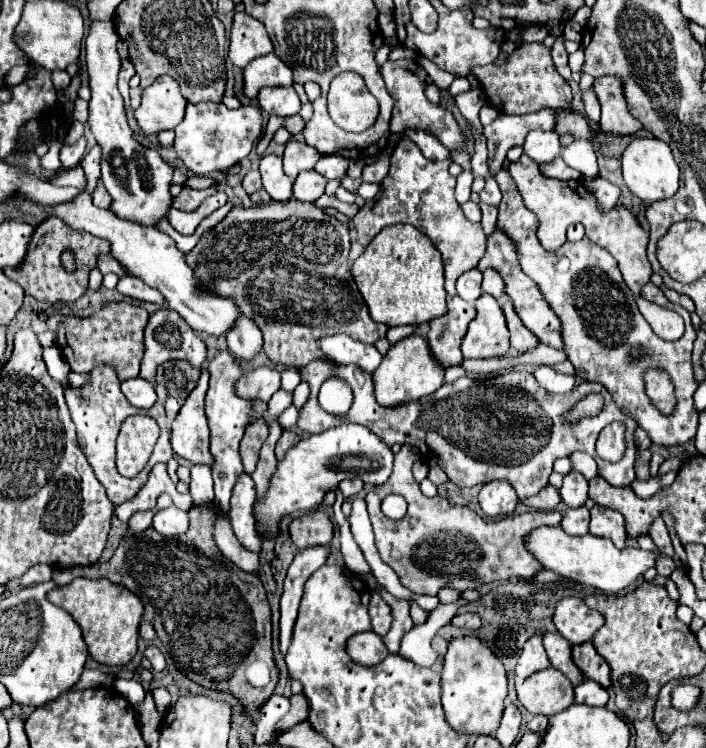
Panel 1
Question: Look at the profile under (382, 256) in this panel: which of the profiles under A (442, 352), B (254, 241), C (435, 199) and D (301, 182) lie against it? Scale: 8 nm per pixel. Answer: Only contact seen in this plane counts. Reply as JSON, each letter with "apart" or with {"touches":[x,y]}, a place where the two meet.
{"A":{"touches":[443,315]},"B":{"touches":[364,301]},"C":{"touches":[429,238]},"D":"apart"}

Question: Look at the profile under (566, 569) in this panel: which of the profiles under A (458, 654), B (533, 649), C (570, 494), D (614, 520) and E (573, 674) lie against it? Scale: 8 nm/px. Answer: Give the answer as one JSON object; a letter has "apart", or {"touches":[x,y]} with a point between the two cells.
{"A":"apart","B":"apart","C":"apart","D":{"touches":[608,539]},"E":"apart"}

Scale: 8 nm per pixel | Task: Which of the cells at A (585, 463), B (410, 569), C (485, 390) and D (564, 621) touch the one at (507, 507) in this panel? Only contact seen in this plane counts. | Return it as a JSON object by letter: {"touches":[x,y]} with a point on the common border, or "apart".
{"A":"apart","B":{"touches":[503,516]},"C":{"touches":[505,480]},"D":"apart"}

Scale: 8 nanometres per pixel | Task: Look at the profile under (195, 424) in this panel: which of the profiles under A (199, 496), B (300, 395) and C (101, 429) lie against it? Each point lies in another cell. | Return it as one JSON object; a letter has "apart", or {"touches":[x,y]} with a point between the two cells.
{"A":{"touches":[201,464]},"B":"apart","C":{"touches":[170,442]}}

